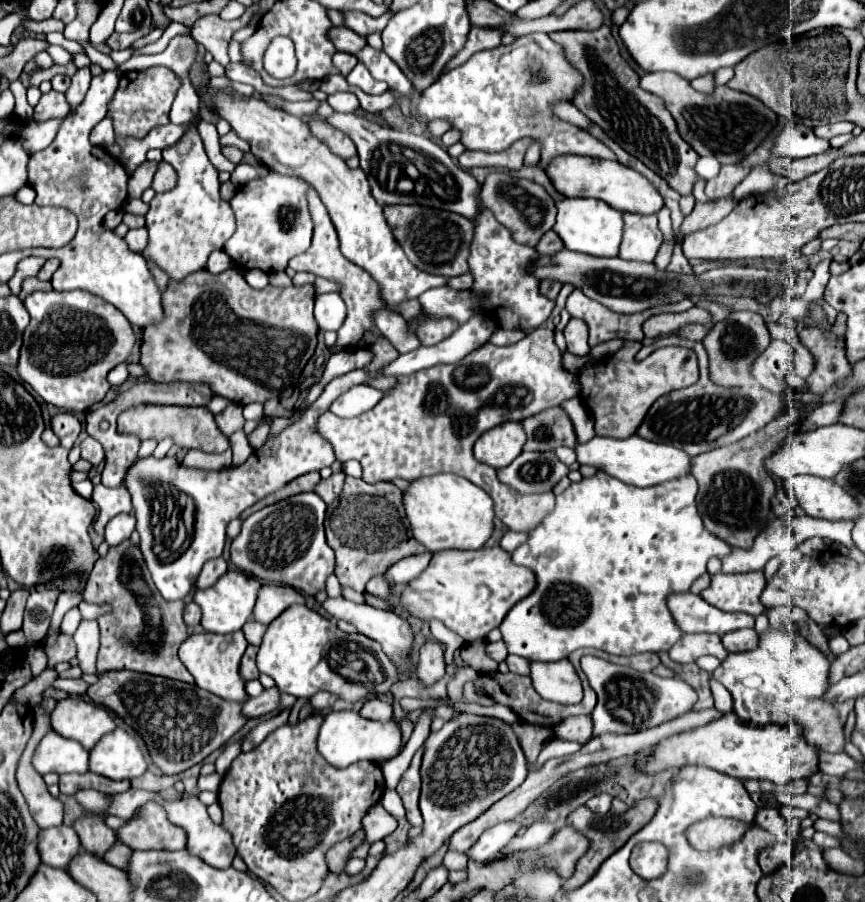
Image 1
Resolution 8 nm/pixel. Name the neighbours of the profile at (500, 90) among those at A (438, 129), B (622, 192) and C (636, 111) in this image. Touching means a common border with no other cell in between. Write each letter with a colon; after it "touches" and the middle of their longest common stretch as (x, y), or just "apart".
A: touches (442, 118)
B: touches (580, 155)
C: touches (571, 65)

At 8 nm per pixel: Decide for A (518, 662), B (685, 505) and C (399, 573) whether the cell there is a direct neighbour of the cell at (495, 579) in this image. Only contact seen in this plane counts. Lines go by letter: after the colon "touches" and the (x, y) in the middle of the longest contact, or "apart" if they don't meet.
A: apart
B: touches (526, 595)
C: touches (420, 573)

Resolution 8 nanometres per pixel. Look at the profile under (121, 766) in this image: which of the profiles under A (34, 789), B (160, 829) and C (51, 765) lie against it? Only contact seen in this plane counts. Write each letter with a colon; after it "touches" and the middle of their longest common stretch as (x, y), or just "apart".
A: apart
B: apart
C: touches (87, 761)

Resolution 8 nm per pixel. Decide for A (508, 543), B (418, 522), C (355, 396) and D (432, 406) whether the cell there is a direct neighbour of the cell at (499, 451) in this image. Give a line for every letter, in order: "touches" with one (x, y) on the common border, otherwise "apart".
A: apart
B: apart
C: apart
D: touches (483, 433)

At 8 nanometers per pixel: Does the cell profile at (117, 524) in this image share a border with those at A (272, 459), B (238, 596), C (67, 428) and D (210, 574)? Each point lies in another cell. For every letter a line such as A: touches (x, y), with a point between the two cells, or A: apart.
A: touches (135, 521)
B: apart
C: apart
D: apart

